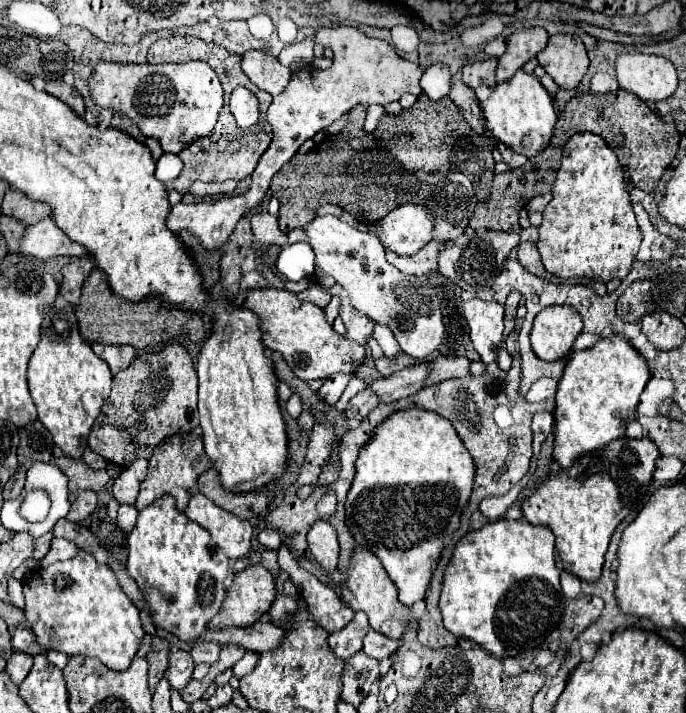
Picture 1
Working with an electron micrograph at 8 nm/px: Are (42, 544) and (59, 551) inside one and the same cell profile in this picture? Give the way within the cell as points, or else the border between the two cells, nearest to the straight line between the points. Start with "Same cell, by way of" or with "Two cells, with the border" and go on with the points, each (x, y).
Two cells, with the border (38, 563), (44, 558), (44, 555), (46, 555), (46, 553), (50, 550), (53, 538)

